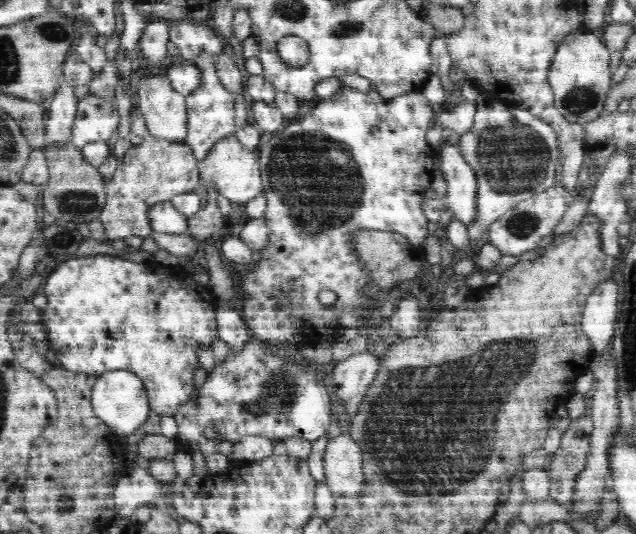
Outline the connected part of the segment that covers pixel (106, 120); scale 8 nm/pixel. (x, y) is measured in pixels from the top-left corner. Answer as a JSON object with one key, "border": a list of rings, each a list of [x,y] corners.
{"border":[[[88,93],[77,104],[77,115],[72,127],[72,144],[80,150],[88,143],[108,142],[120,127],[120,114],[115,105]]]}

